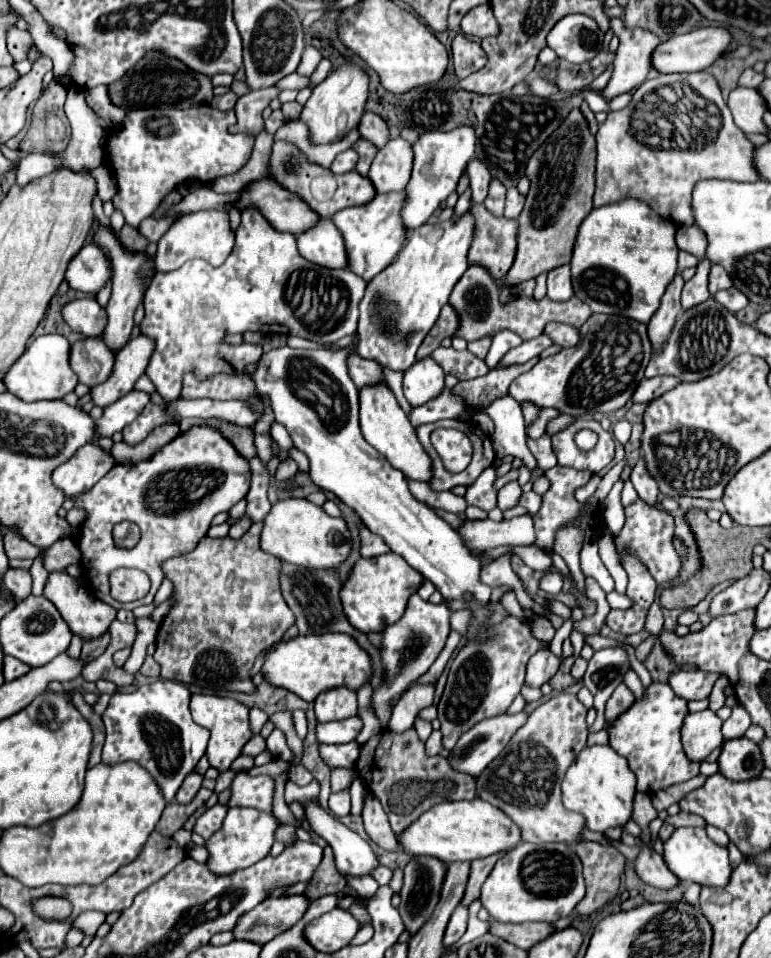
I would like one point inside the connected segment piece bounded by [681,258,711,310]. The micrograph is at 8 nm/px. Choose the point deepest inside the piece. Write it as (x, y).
(695, 291)

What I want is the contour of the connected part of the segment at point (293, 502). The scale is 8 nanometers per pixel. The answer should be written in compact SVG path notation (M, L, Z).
M285 498L273 504L263 518L259 544L263 552L271 552L283 562L301 564L305 568L337 568L351 552L351 542L345 536L349 536L349 530L341 518L327 516L321 506L305 498Z

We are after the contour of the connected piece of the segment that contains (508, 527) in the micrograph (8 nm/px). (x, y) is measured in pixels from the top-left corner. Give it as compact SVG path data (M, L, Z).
M529 514L517 516L503 522L493 520L467 520L459 530L467 548L471 550L489 550L497 546L533 546L535 528Z

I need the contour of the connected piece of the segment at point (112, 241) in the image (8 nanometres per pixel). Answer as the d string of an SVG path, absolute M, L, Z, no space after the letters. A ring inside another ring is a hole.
M103 226L97 228L95 242L105 246L111 252L111 258L113 258L113 294L111 294L107 306L105 306L107 326L105 326L105 332L103 332L103 340L105 340L107 348L111 348L111 352L119 352L129 342L129 336L131 336L131 330L133 330L133 312L135 312L137 304L143 300L145 288L143 288L143 282L141 282L137 272L139 272L139 266L145 262L145 254L143 252L141 254L129 254L119 244L117 234L113 234L113 230L103 228Z

